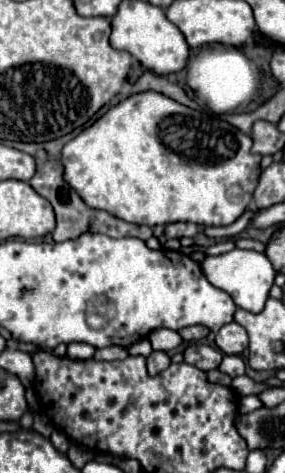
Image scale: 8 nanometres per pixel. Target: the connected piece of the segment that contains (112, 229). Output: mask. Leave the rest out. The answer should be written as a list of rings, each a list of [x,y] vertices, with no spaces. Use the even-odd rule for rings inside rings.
[[[49,160],[45,162],[35,176],[29,180],[29,184],[33,186],[33,190],[37,194],[41,194],[43,198],[47,198],[55,210],[57,216],[57,228],[53,230],[53,240],[55,242],[65,242],[65,240],[73,240],[77,236],[81,236],[83,232],[99,232],[99,234],[107,234],[111,238],[125,238],[125,236],[135,236],[141,240],[149,240],[153,236],[153,230],[149,226],[139,226],[139,224],[129,224],[125,220],[119,220],[103,210],[95,210],[89,208],[81,196],[63,180],[63,164],[59,160]]]

